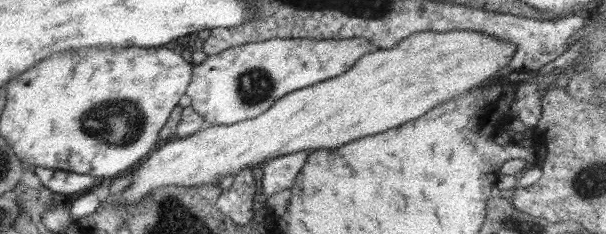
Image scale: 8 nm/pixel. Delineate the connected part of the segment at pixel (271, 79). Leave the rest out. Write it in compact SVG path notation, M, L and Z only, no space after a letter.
M275 38L259 43L241 44L217 55L207 56L207 60L203 63L192 66L192 77L186 94L192 99L190 107L203 117L206 125L234 125L262 115L283 95L343 75L359 58L374 49L375 45L364 38L330 40Z

